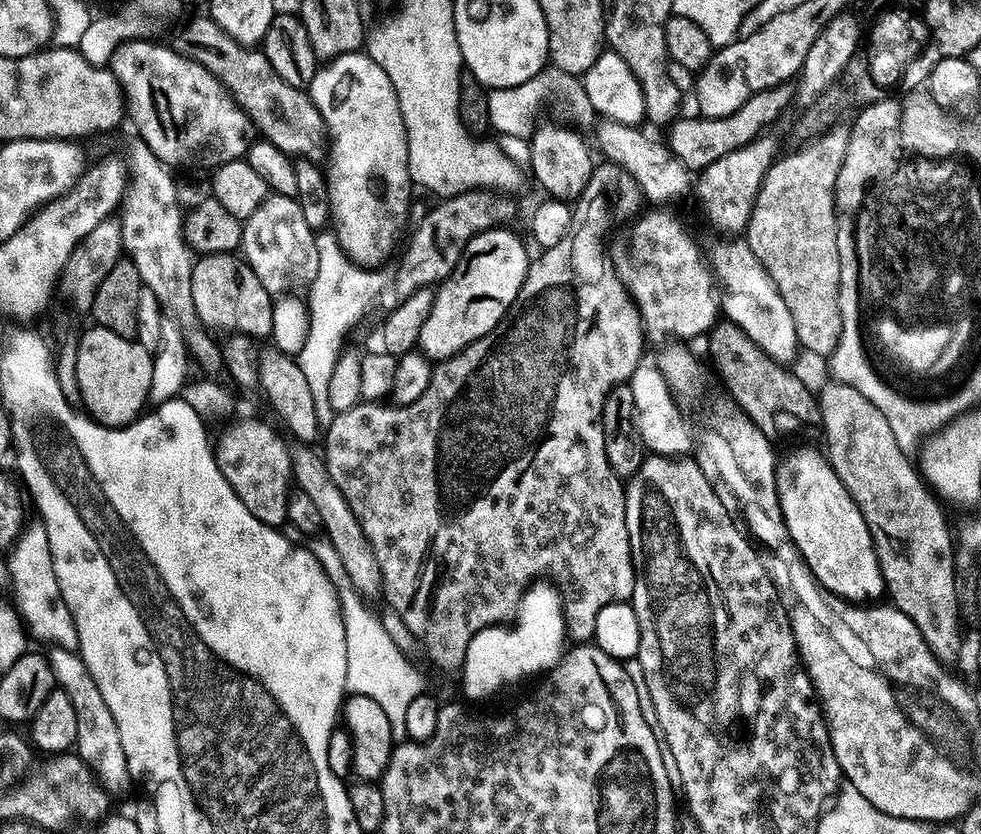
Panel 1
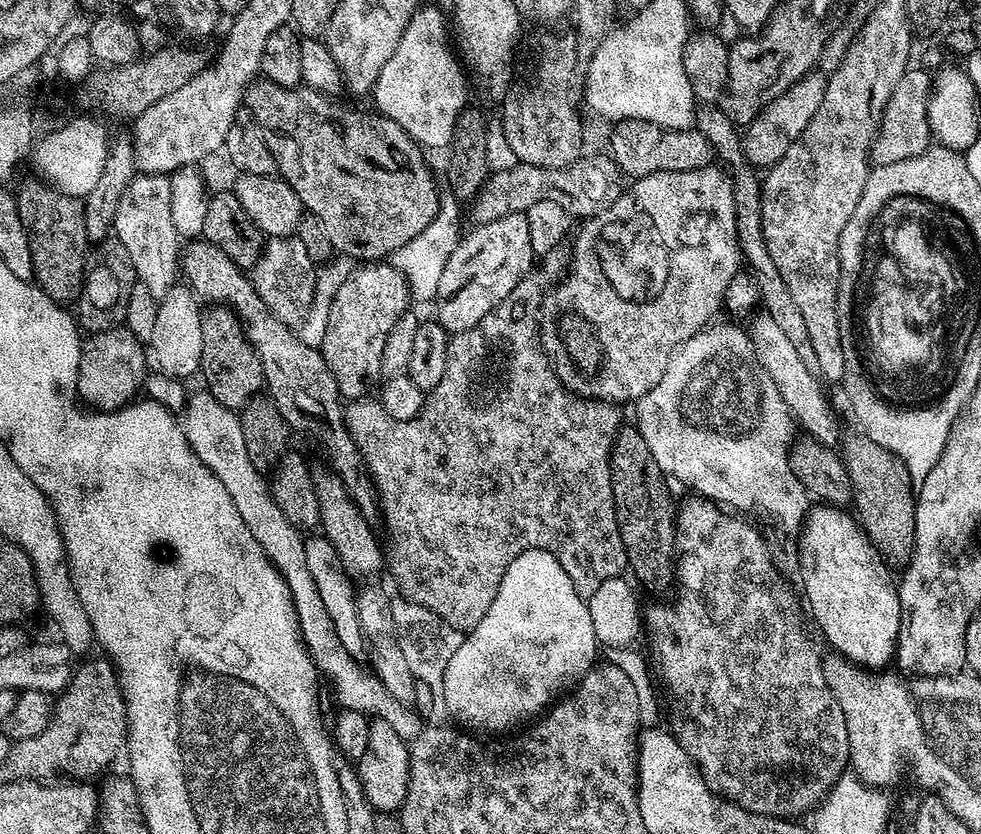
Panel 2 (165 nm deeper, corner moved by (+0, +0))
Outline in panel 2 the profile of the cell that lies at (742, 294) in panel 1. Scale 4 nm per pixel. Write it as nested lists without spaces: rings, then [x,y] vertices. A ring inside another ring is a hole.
[[[760,314],[760,317],[753,322],[752,328],[750,327],[750,335],[754,354],[758,358],[762,370],[766,370],[766,374],[770,374],[770,382],[774,382],[774,386],[778,386],[778,394],[782,394],[782,402],[786,402],[795,423],[799,427],[801,424],[808,431],[807,435],[820,444],[835,445],[835,440],[841,439],[840,428],[836,425],[836,416],[832,413],[832,408],[828,405],[823,390],[820,389],[821,381],[818,379],[817,373],[811,372],[798,358],[798,353],[786,338],[786,334],[774,322],[774,318],[767,314]]]

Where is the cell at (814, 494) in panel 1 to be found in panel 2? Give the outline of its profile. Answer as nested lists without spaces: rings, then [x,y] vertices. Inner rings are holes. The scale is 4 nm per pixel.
[[[817,503],[809,507],[804,517],[804,527],[798,533],[800,539],[800,580],[804,583],[804,596],[812,607],[812,616],[820,623],[824,636],[835,651],[845,660],[868,670],[880,670],[887,660],[893,659],[902,613],[900,594],[894,576],[888,573],[885,557],[868,541],[868,535],[843,507]]]

